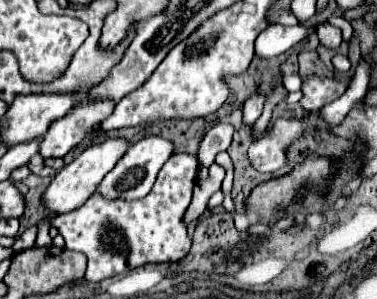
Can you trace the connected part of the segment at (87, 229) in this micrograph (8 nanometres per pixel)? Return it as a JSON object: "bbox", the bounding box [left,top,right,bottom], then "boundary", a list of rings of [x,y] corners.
{"bbox":[52,155,196,281],"boundary":[[[172,155],[160,169],[152,191],[144,199],[106,201],[104,197],[92,195],[76,211],[52,219],[52,227],[58,227],[66,241],[66,249],[80,251],[88,257],[86,281],[102,281],[146,263],[168,263],[186,257],[192,239],[186,233],[184,213],[192,199],[196,169],[196,155]]]}

